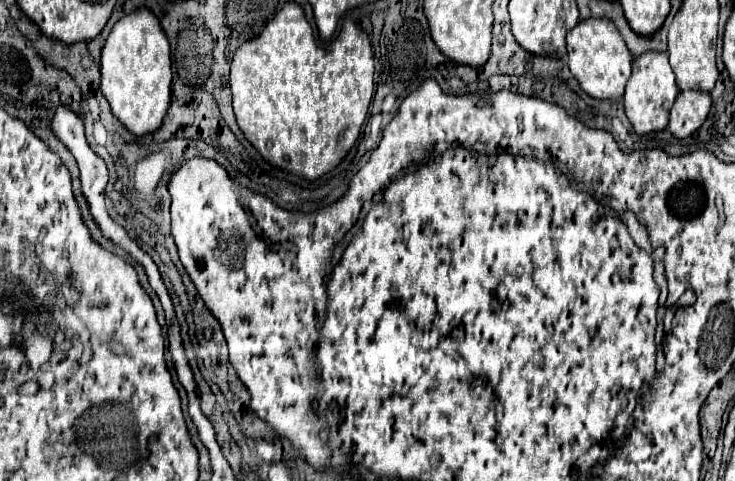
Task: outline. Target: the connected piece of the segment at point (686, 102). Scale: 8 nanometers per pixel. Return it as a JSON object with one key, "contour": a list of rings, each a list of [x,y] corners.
{"contour":[[[680,91],[672,109],[668,129],[676,137],[688,137],[706,121],[712,99],[704,91]]]}

